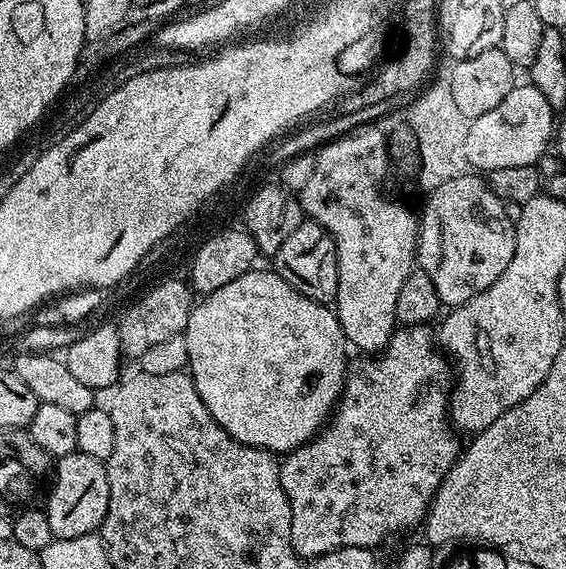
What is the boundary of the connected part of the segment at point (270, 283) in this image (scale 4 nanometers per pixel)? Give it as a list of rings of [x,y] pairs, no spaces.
[[[252,268],[245,271],[241,276],[237,276],[237,280],[229,280],[229,284],[225,284],[225,288],[217,288],[217,292],[206,295],[192,305],[185,331],[187,366],[201,400],[205,400],[205,408],[209,408],[213,420],[217,420],[217,424],[221,424],[221,428],[225,428],[225,432],[229,432],[229,436],[233,436],[246,446],[270,450],[276,456],[286,456],[292,450],[296,450],[298,446],[304,446],[306,442],[311,441],[330,419],[339,401],[339,394],[343,391],[343,382],[347,379],[349,343],[343,334],[339,317],[335,315],[334,309],[330,305],[297,292],[297,288],[293,288],[293,284],[289,284],[280,274],[276,274],[274,269],[259,269]]]

